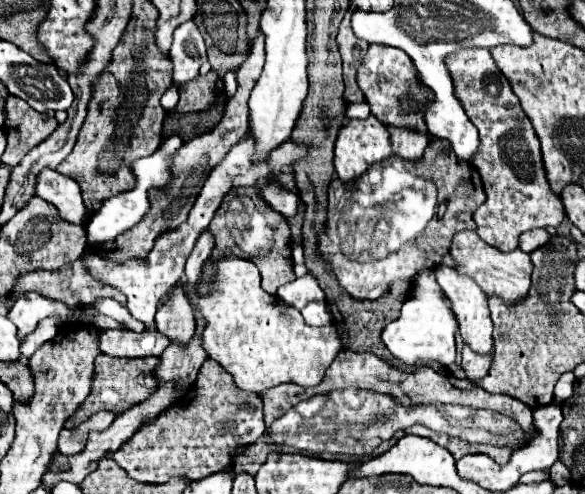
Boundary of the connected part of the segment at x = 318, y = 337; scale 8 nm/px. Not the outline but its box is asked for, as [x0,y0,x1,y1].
[182,257,342,393]

